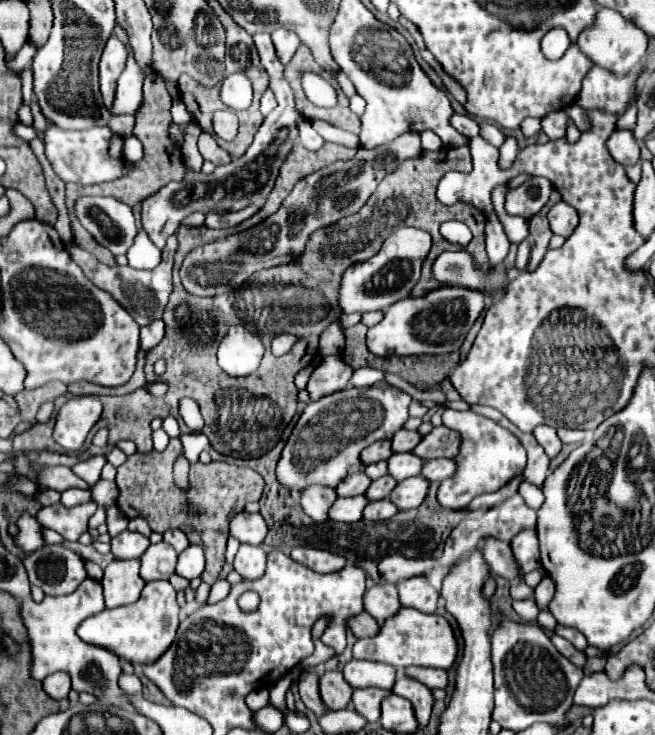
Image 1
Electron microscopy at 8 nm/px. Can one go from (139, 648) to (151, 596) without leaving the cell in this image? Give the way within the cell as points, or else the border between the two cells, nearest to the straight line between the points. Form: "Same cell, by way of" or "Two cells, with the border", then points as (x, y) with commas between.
Same cell, by way of (155, 624)

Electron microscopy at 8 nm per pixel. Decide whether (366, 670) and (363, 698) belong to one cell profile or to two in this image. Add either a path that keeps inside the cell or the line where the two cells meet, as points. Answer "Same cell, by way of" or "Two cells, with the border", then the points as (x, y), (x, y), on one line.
Two cells, with the border (355, 690), (359, 688), (368, 687), (379, 687), (383, 690), (391, 690)

